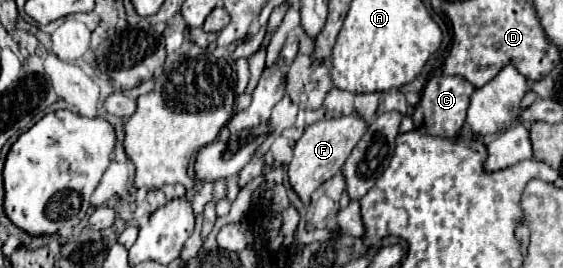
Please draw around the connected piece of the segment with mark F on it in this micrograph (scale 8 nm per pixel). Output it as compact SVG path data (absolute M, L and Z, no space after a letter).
M357 115L317 121L305 129L303 137L295 143L293 161L289 163L289 171L287 171L289 183L291 183L293 191L299 195L299 199L303 201L303 205L311 203L311 195L319 185L323 185L337 171L341 171L351 149L359 143L363 133L365 133L365 123Z

